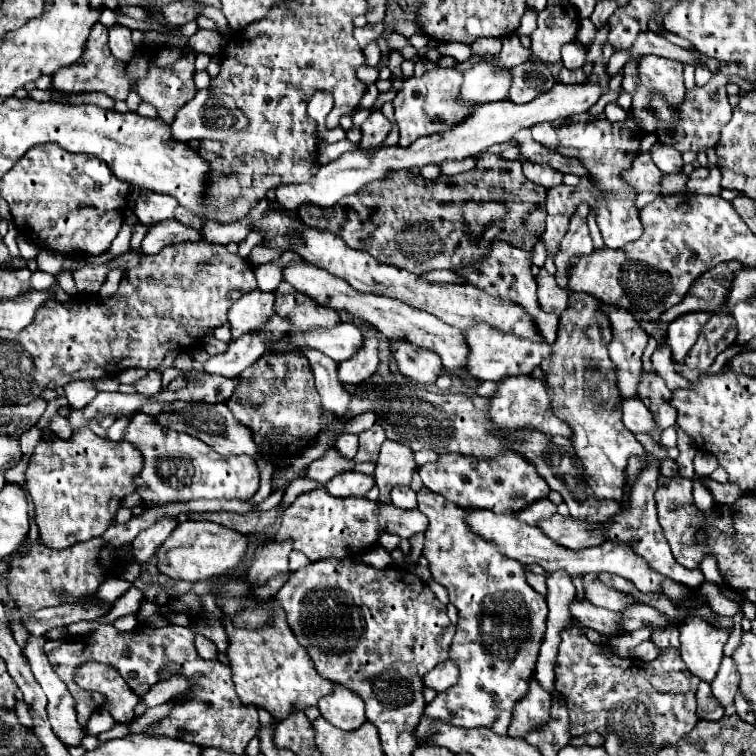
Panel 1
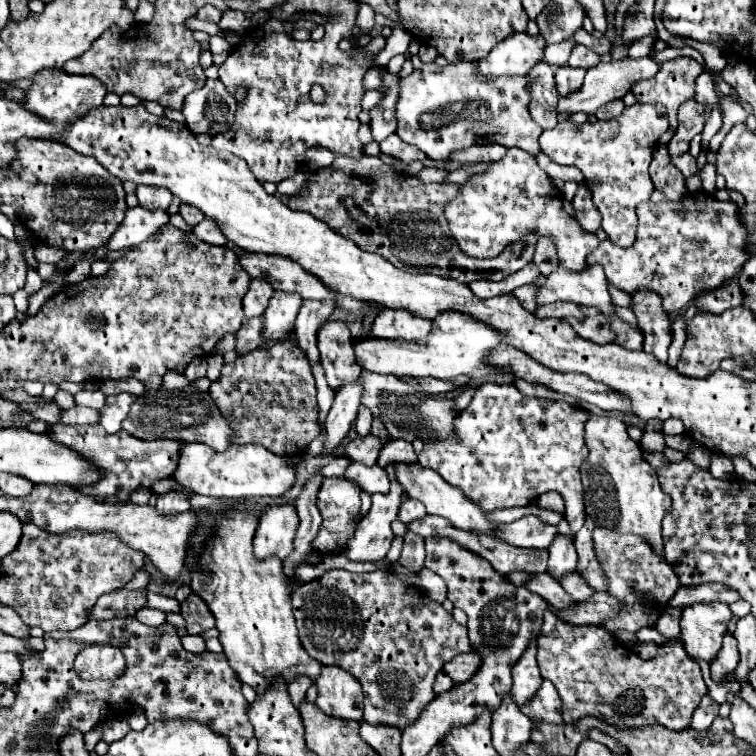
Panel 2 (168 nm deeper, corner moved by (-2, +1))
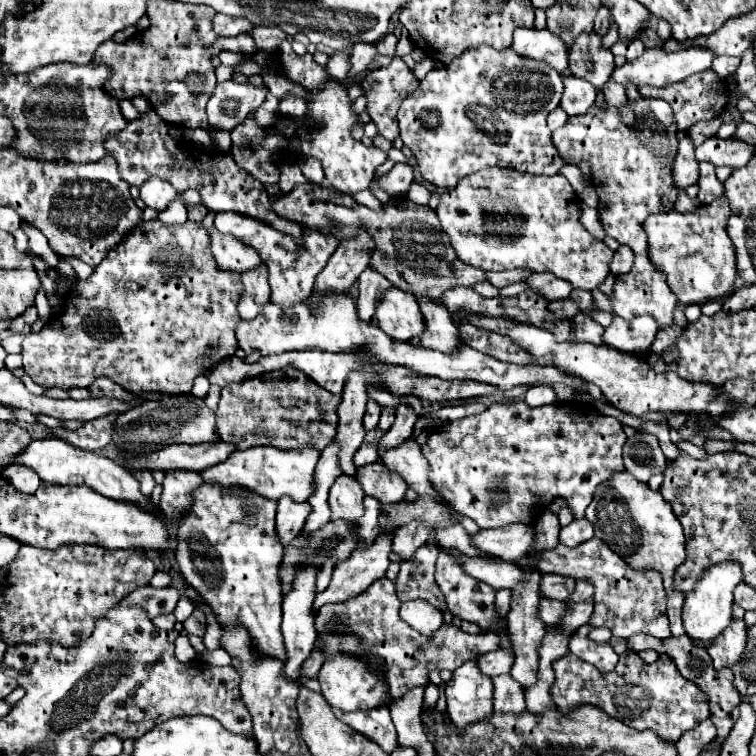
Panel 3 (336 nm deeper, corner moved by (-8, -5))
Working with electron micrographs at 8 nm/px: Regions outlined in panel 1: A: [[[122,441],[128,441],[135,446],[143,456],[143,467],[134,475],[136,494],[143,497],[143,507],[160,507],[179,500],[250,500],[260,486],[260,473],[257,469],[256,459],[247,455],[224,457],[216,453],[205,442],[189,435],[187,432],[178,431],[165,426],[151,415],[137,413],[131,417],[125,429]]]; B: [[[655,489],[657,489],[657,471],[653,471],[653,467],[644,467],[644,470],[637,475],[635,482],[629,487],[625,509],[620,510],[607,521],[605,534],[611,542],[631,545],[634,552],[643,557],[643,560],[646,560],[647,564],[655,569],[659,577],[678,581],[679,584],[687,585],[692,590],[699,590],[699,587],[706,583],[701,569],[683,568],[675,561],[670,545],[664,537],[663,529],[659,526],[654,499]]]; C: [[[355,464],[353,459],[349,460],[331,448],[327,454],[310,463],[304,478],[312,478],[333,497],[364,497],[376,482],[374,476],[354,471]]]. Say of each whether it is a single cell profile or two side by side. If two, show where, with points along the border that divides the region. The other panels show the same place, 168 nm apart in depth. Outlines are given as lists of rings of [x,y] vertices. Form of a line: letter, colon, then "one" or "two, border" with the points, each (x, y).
A: one
B: one
C: two, border (352, 470), (340, 472), (323, 485)

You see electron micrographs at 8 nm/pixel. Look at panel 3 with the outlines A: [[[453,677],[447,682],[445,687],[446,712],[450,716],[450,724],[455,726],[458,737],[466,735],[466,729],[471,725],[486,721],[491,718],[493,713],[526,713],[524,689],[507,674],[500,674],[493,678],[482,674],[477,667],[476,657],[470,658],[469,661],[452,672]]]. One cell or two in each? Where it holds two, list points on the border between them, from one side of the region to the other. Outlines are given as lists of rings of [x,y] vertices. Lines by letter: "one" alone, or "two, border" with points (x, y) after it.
A: two, border (492, 678), (492, 706), (494, 712)

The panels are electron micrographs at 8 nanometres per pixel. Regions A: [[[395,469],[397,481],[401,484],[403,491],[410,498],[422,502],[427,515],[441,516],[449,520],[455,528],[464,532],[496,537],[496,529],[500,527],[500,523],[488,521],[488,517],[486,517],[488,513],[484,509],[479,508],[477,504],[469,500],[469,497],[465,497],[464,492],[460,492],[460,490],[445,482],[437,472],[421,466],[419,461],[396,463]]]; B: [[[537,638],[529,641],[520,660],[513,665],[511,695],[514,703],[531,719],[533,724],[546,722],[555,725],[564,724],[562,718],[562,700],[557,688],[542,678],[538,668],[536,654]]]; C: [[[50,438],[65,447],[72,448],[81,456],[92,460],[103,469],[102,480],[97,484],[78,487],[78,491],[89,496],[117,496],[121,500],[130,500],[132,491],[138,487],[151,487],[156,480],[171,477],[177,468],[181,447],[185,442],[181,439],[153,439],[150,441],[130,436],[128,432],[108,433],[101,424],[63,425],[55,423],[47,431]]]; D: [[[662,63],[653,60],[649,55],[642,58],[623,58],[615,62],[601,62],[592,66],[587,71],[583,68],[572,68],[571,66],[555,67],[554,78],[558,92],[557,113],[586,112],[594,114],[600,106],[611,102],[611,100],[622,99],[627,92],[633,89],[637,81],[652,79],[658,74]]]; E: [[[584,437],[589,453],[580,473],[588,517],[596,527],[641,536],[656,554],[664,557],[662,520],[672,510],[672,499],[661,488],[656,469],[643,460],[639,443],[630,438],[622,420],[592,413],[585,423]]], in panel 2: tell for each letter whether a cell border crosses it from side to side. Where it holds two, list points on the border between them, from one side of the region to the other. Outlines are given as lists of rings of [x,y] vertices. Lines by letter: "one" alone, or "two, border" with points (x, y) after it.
A: one
B: two, border (543, 678), (535, 694), (520, 705)
C: one
D: two, border (586, 71), (580, 87), (563, 96), (559, 96)
E: one

